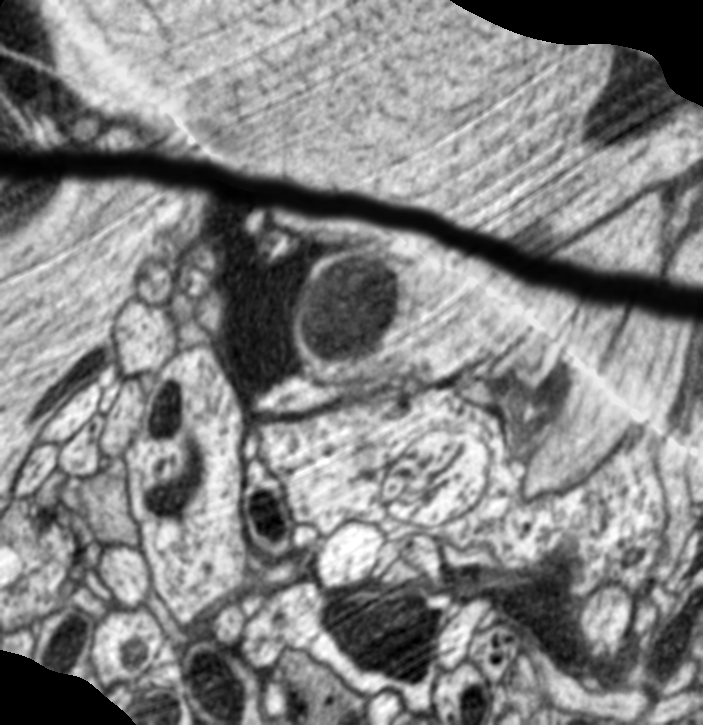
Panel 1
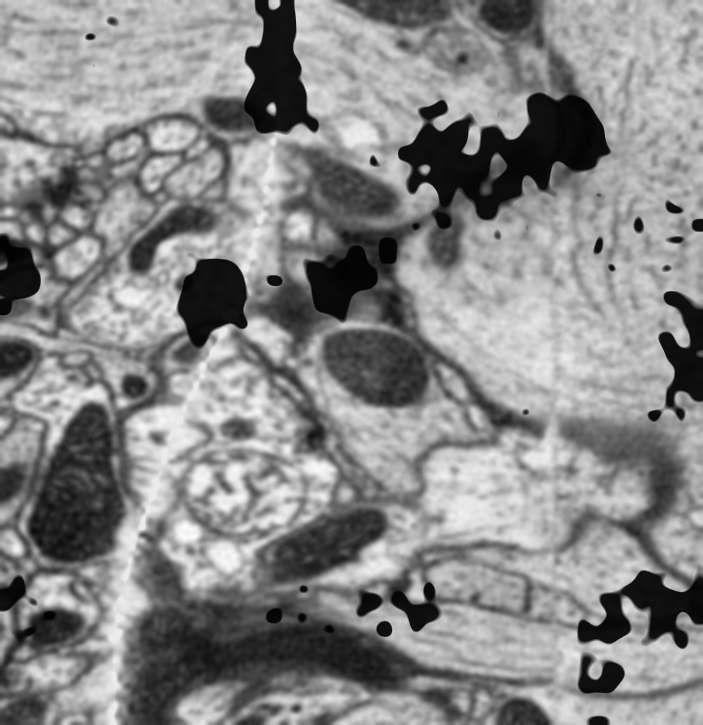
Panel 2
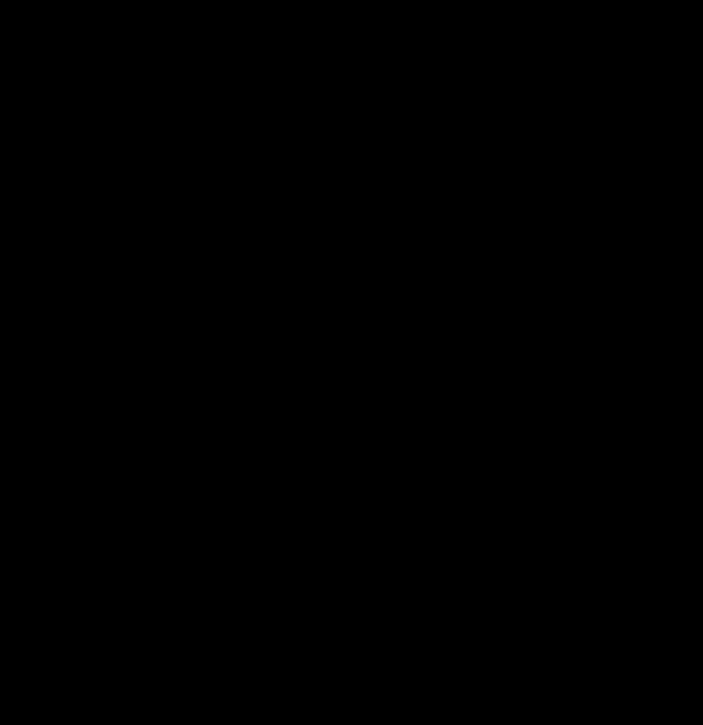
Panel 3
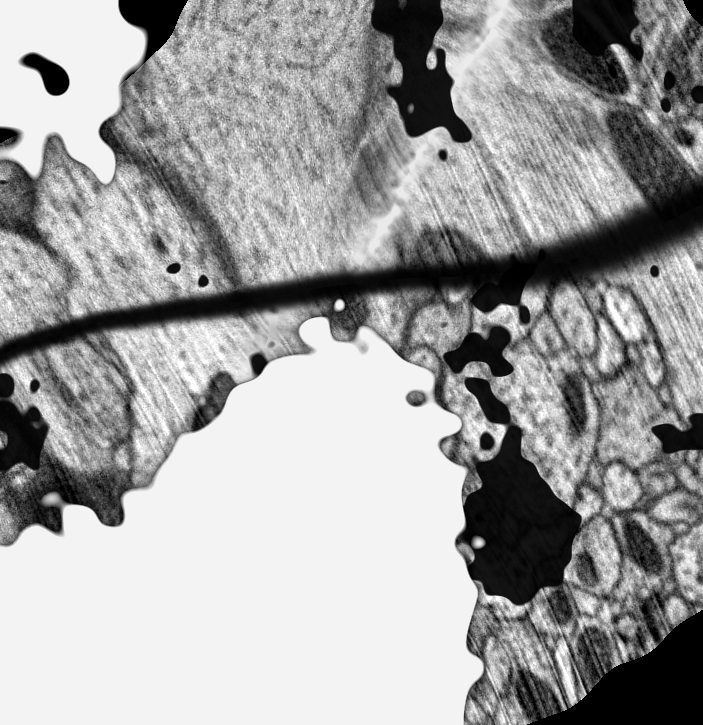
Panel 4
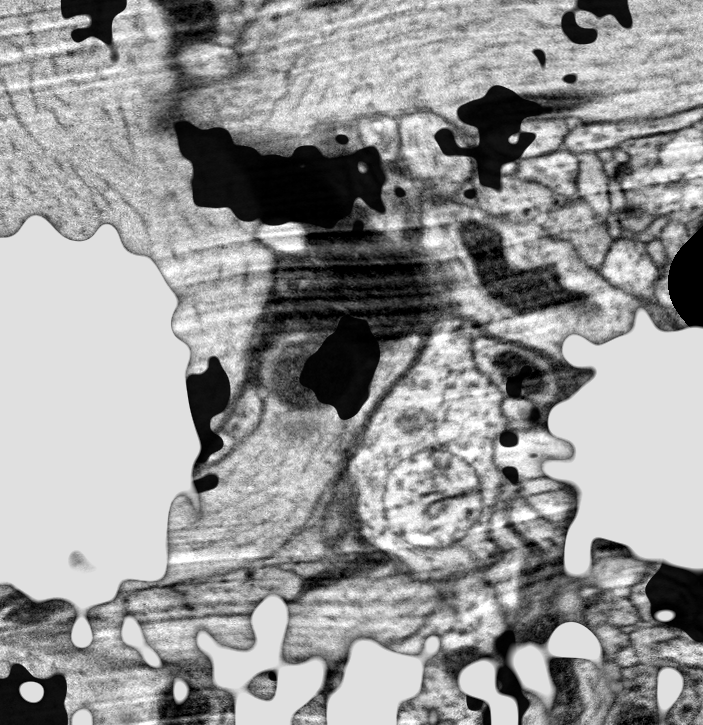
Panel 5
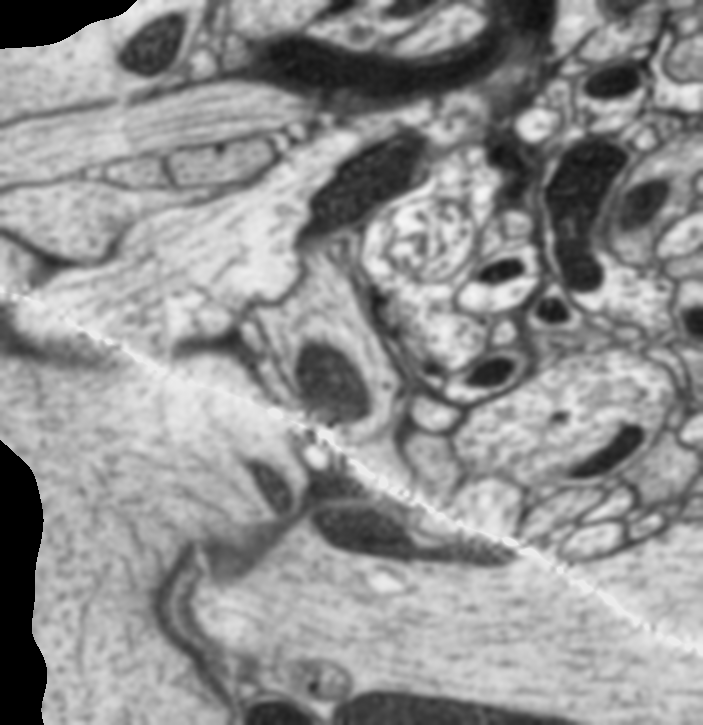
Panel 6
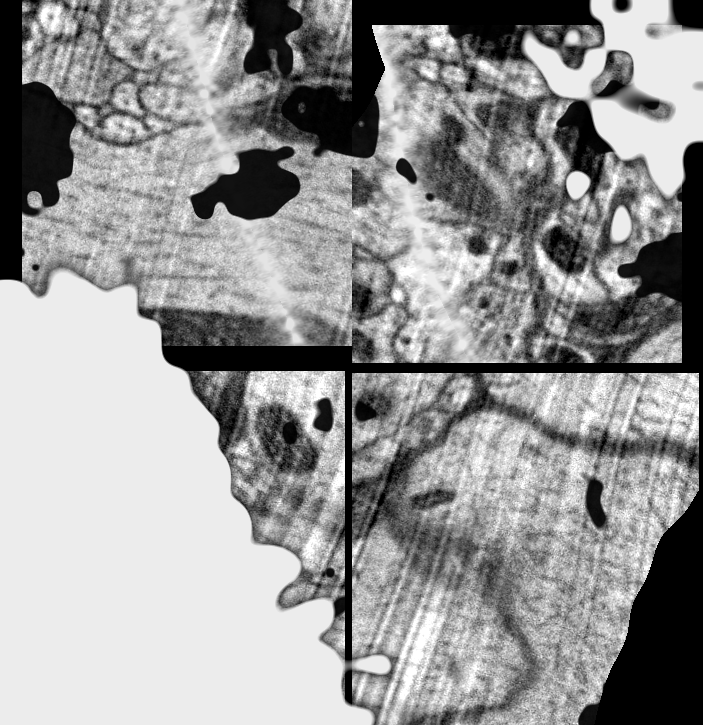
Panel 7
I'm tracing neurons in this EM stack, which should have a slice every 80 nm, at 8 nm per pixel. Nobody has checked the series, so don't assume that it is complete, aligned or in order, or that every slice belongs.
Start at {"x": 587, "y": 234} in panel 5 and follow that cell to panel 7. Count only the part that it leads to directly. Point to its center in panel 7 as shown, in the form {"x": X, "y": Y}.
{"x": 76, "y": 69}

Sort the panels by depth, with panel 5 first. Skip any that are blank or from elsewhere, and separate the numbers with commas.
5, 1, 2, 6, 4, 7

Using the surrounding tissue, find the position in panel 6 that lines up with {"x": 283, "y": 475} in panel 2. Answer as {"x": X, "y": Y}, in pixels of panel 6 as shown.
{"x": 396, "y": 259}

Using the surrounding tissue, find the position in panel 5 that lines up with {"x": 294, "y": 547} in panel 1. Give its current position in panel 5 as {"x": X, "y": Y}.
{"x": 529, "y": 399}

